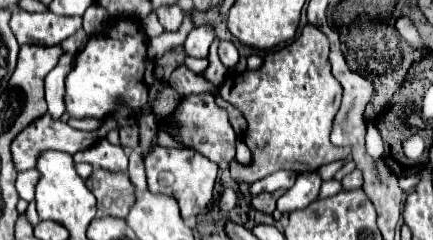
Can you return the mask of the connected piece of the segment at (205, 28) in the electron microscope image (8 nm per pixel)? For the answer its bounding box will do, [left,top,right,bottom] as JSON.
[184,24,216,58]

